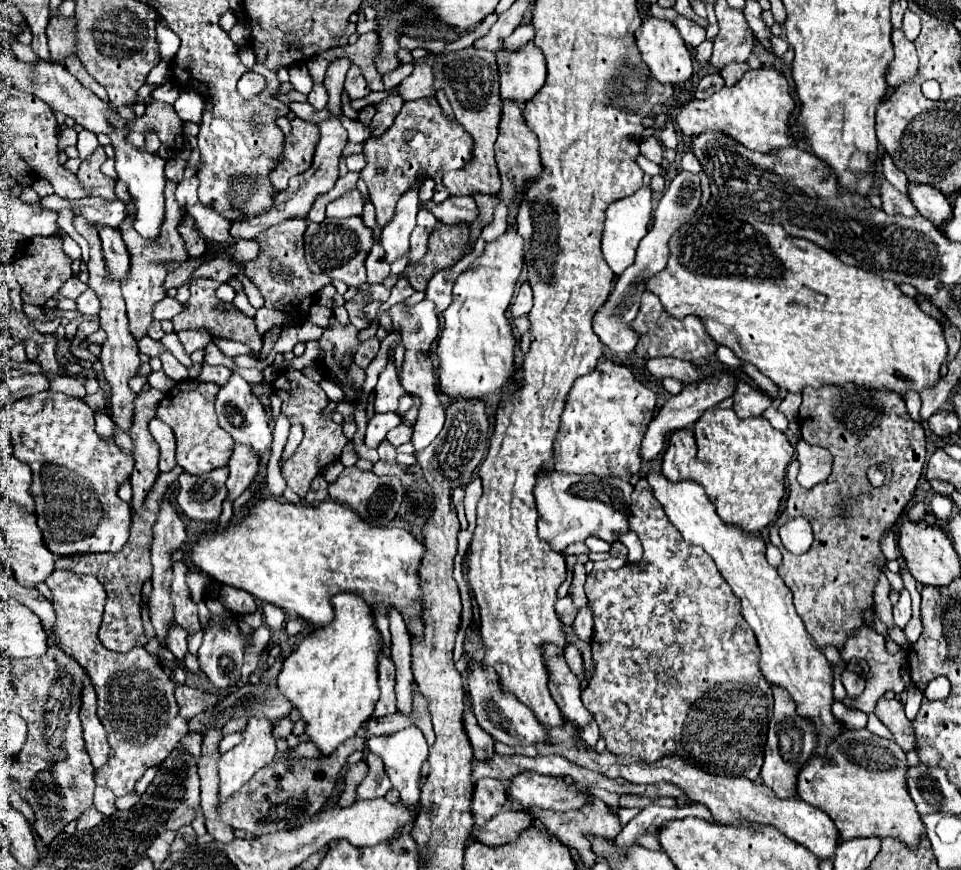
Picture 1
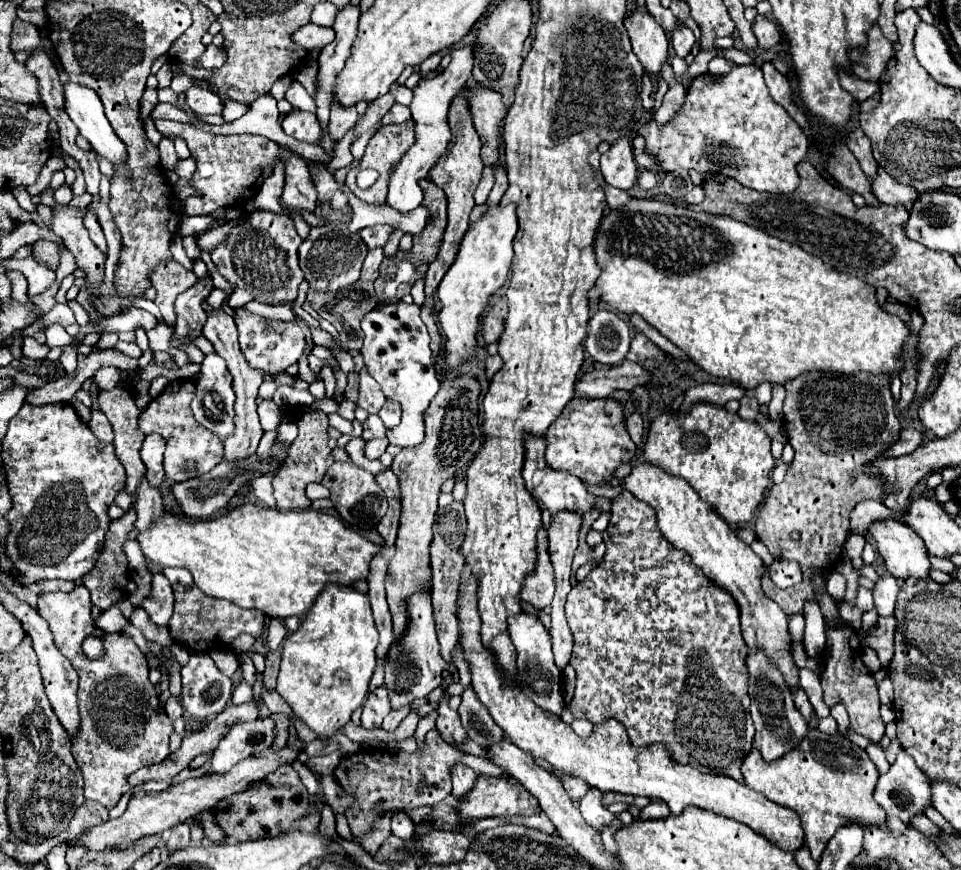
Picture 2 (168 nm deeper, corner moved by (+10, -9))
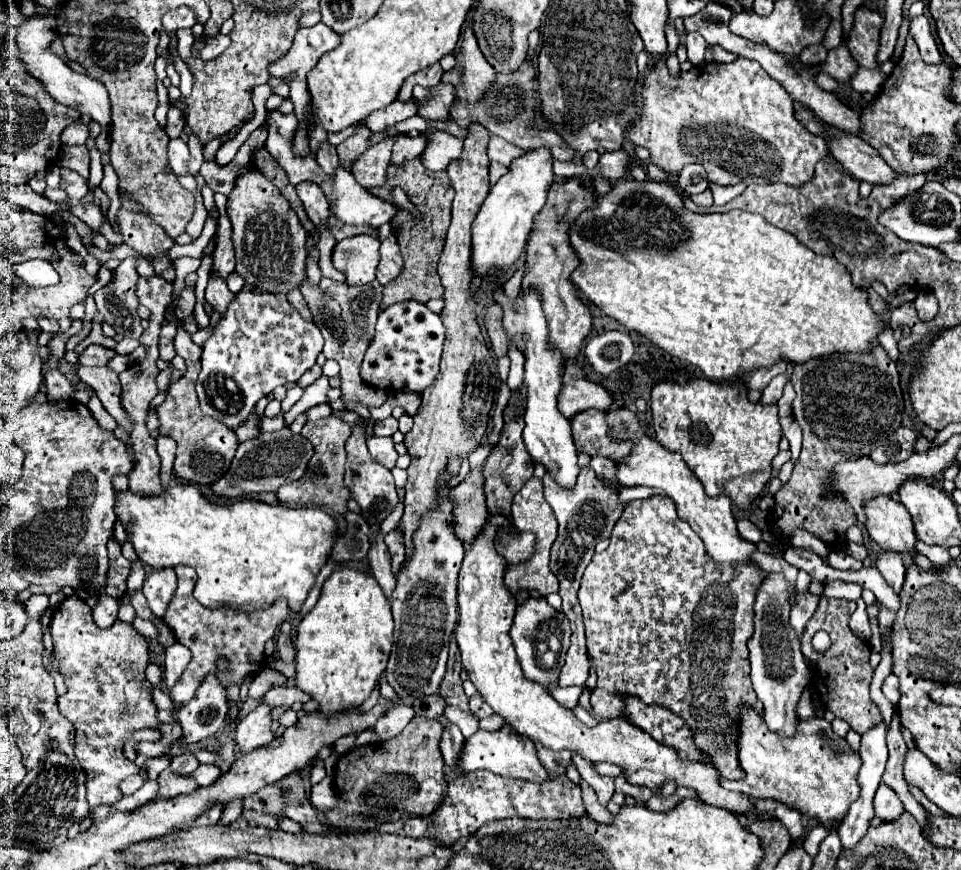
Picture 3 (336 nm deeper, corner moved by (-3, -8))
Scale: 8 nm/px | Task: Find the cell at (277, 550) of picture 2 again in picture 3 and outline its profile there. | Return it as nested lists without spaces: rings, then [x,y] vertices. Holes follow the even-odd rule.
[[[169,486],[161,496],[153,496],[153,498],[143,498],[143,496],[137,496],[133,492],[125,492],[125,494],[117,494],[117,518],[125,524],[125,528],[129,526],[129,520],[135,520],[135,526],[133,526],[133,536],[131,536],[131,542],[135,546],[135,552],[139,556],[141,562],[149,564],[151,568],[173,568],[177,564],[187,564],[187,566],[193,566],[199,574],[199,580],[197,580],[197,586],[195,586],[195,598],[205,604],[207,608],[221,608],[221,606],[229,606],[229,608],[235,608],[235,610],[243,610],[243,612],[251,612],[251,610],[259,610],[259,608],[269,608],[275,600],[279,598],[285,598],[287,604],[289,604],[289,610],[291,612],[299,612],[309,590],[315,586],[315,580],[317,580],[317,574],[319,570],[325,566],[325,562],[331,558],[331,550],[333,550],[333,544],[337,540],[337,522],[333,516],[329,516],[327,512],[323,512],[321,508],[289,508],[289,506],[271,506],[271,504],[265,504],[265,502],[257,502],[257,500],[237,500],[235,504],[229,504],[229,506],[219,506],[219,504],[211,504],[207,502],[201,492],[193,486]]]

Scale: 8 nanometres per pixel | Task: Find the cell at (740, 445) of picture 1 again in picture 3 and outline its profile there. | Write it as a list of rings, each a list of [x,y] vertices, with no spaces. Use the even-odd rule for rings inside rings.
[[[691,380],[685,386],[659,382],[651,392],[651,412],[653,412],[653,428],[657,442],[667,450],[679,452],[687,466],[695,472],[695,476],[703,482],[705,492],[709,496],[727,494],[733,504],[741,510],[747,510],[755,498],[765,490],[771,478],[771,462],[779,452],[781,426],[777,418],[777,406],[761,406],[751,404],[747,400],[747,392],[741,386],[715,384],[709,380]]]

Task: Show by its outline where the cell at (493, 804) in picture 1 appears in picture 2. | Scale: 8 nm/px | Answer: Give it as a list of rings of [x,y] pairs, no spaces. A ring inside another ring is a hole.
[[[454,765],[452,767],[452,797],[456,797],[460,801],[474,787],[476,777],[478,775],[470,767]]]

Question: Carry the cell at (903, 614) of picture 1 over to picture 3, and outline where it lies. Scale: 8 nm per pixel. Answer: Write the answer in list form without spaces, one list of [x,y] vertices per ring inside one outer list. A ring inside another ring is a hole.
[[[883,552],[877,556],[877,570],[883,574],[887,584],[895,590],[895,594],[899,594],[905,582],[905,572],[907,572],[903,558],[897,556],[895,552]]]

